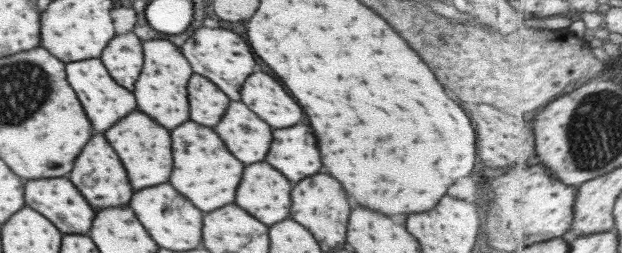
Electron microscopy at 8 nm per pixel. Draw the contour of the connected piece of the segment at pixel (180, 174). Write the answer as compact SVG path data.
M184 122L180 128L170 132L172 138L172 174L170 184L184 198L188 198L198 210L210 212L224 204L234 202L234 192L240 182L242 164L228 154L222 140L212 132L212 128L204 128L194 122Z

